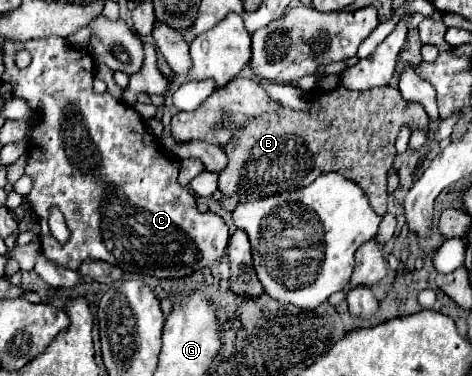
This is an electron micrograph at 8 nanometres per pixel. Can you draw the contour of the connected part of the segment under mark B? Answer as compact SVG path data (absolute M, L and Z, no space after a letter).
M338 86L336 90L322 94L314 92L312 96L312 114L300 114L296 110L280 108L274 114L264 114L260 118L252 118L248 126L240 132L240 138L236 142L230 142L224 146L224 152L228 156L228 168L220 174L218 188L224 192L222 206L226 210L234 210L234 204L244 198L262 198L268 194L278 194L284 190L296 190L300 186L308 186L314 182L322 172L338 172L344 174L348 180L356 182L368 196L370 206L376 214L386 212L386 172L392 168L392 160L396 156L394 142L398 138L398 132L402 126L408 126L410 132L422 130L428 134L430 120L426 112L420 106L406 106L398 90L364 90L354 98L354 90L346 90L344 86Z

